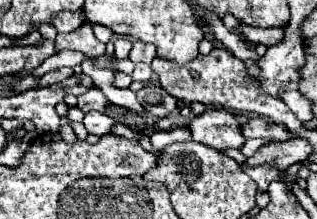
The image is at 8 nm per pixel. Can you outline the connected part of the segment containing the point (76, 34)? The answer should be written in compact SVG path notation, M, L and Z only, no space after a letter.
M83 23L83 25L81 25L77 31L73 31L73 33L57 35L55 47L57 47L57 51L61 51L61 49L73 49L73 51L83 51L83 53L87 53L87 55L89 55L89 49L93 49L93 59L105 55L105 45L95 39L93 29L91 29L89 23Z

